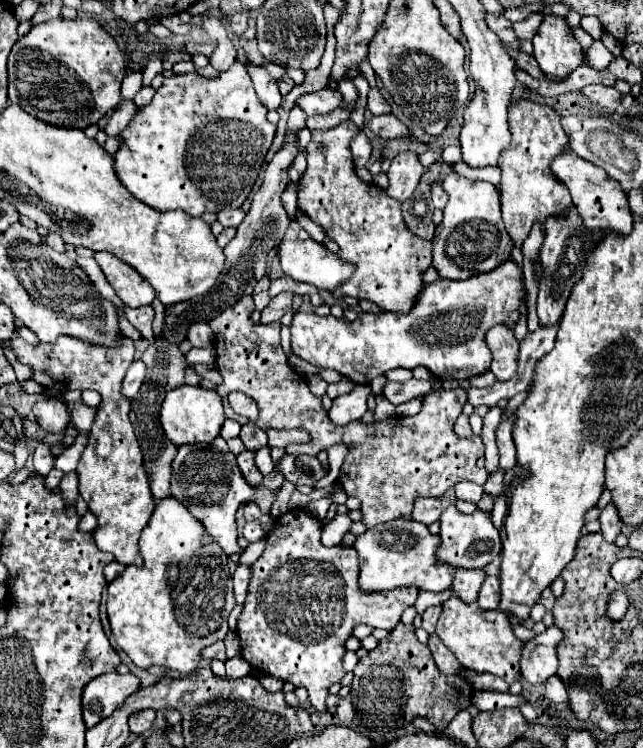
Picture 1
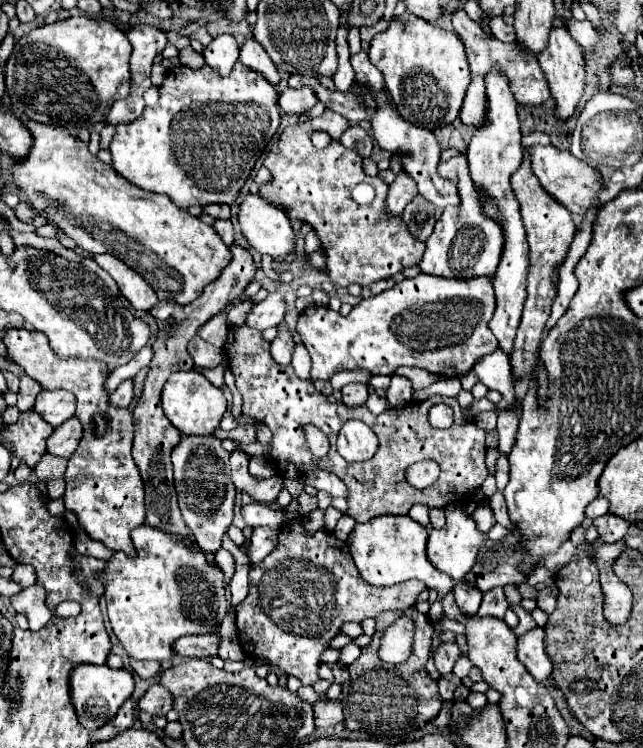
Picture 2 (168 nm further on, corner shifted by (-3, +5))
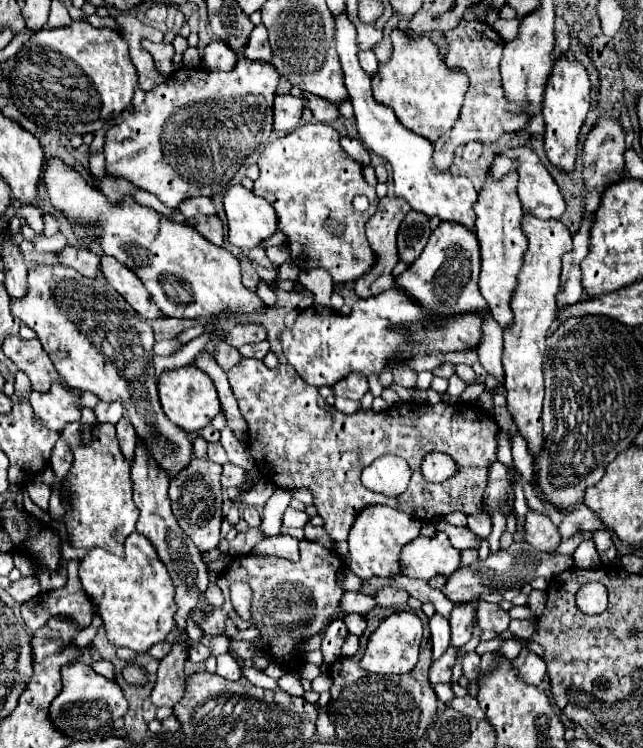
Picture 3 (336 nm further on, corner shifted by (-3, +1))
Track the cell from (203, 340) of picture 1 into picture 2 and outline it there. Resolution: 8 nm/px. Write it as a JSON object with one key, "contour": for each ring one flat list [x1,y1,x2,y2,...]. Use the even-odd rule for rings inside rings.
{"contour":[[198,336,188,344,188,352,196,362,194,368,214,368,214,366,222,364,222,350,208,344,206,340,202,340]]}

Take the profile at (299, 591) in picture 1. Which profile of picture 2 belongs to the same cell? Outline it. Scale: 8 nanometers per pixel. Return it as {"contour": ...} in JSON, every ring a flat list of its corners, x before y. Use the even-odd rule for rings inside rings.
{"contour":[[290,522,280,530,276,548,260,564,250,568,250,592,236,608,240,646,248,656,268,660,288,676,300,678,304,686,314,686,320,680,318,670,322,664,322,652,330,648,332,638,340,634,340,626,344,622,362,622,366,618,376,618,380,612,406,610,416,604,416,598,424,588,426,586,416,580,408,580,390,588,372,588,358,576,344,540,338,540,326,530,308,534,300,522]]}

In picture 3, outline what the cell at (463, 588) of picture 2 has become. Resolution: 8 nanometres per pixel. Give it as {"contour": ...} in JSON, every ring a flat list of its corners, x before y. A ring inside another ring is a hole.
{"contour":[[464,604,452,610,450,616,450,626,452,626,452,640,450,646,464,646,472,638,472,620,474,620,474,610,472,604]]}

